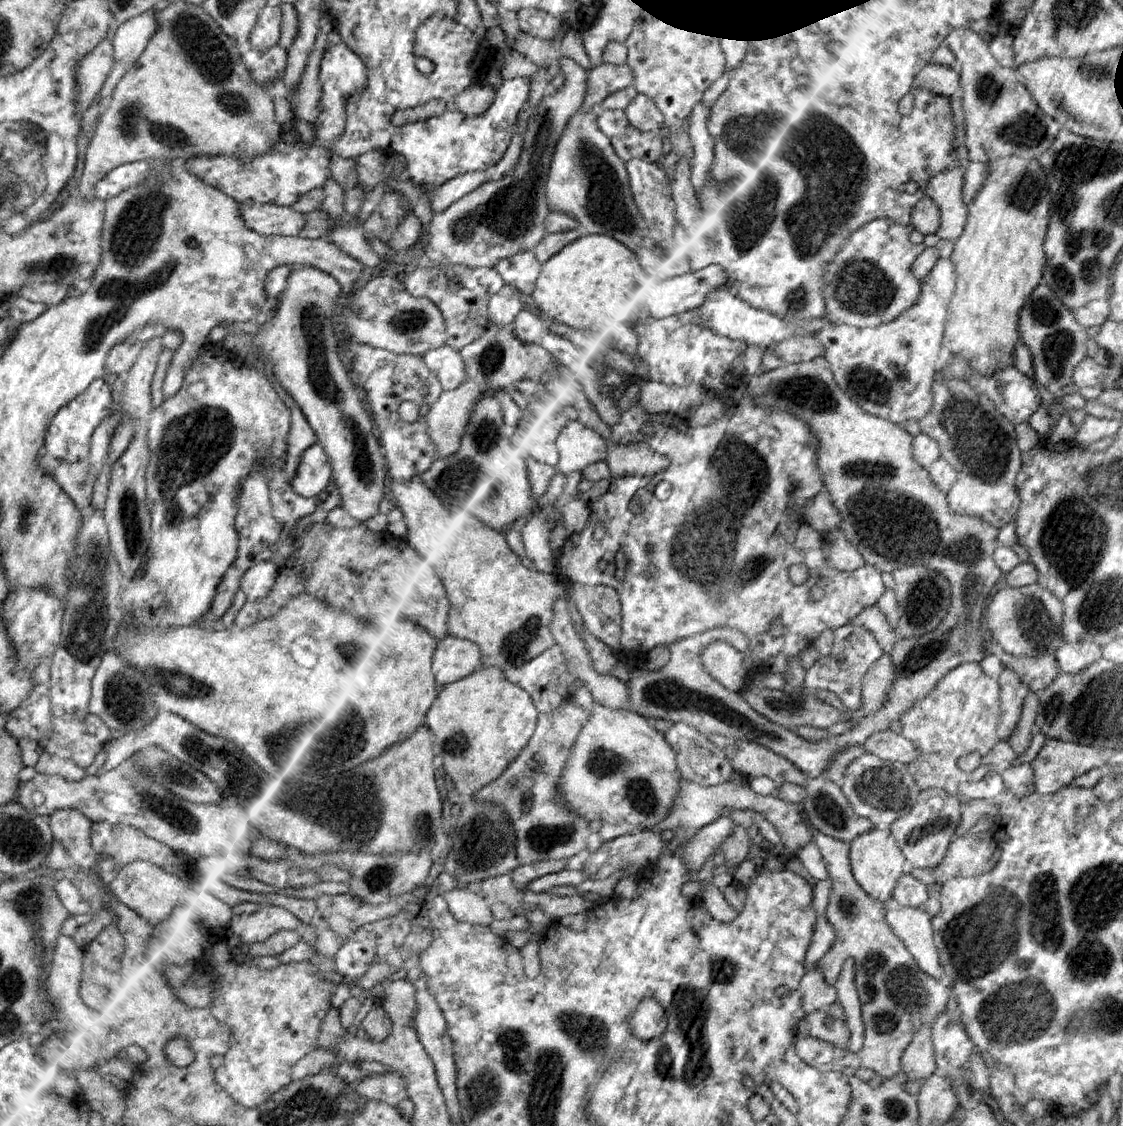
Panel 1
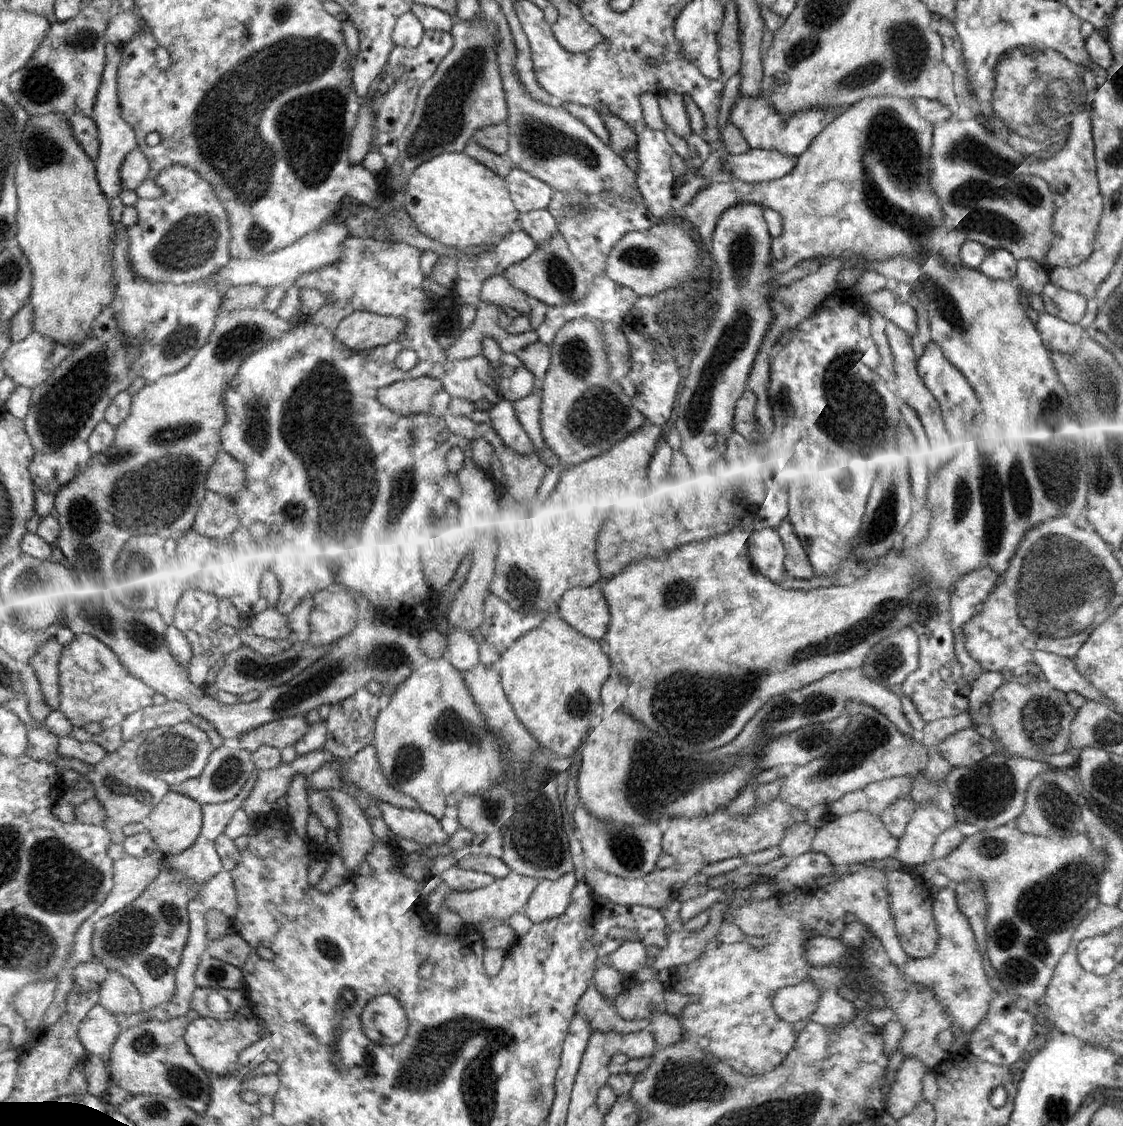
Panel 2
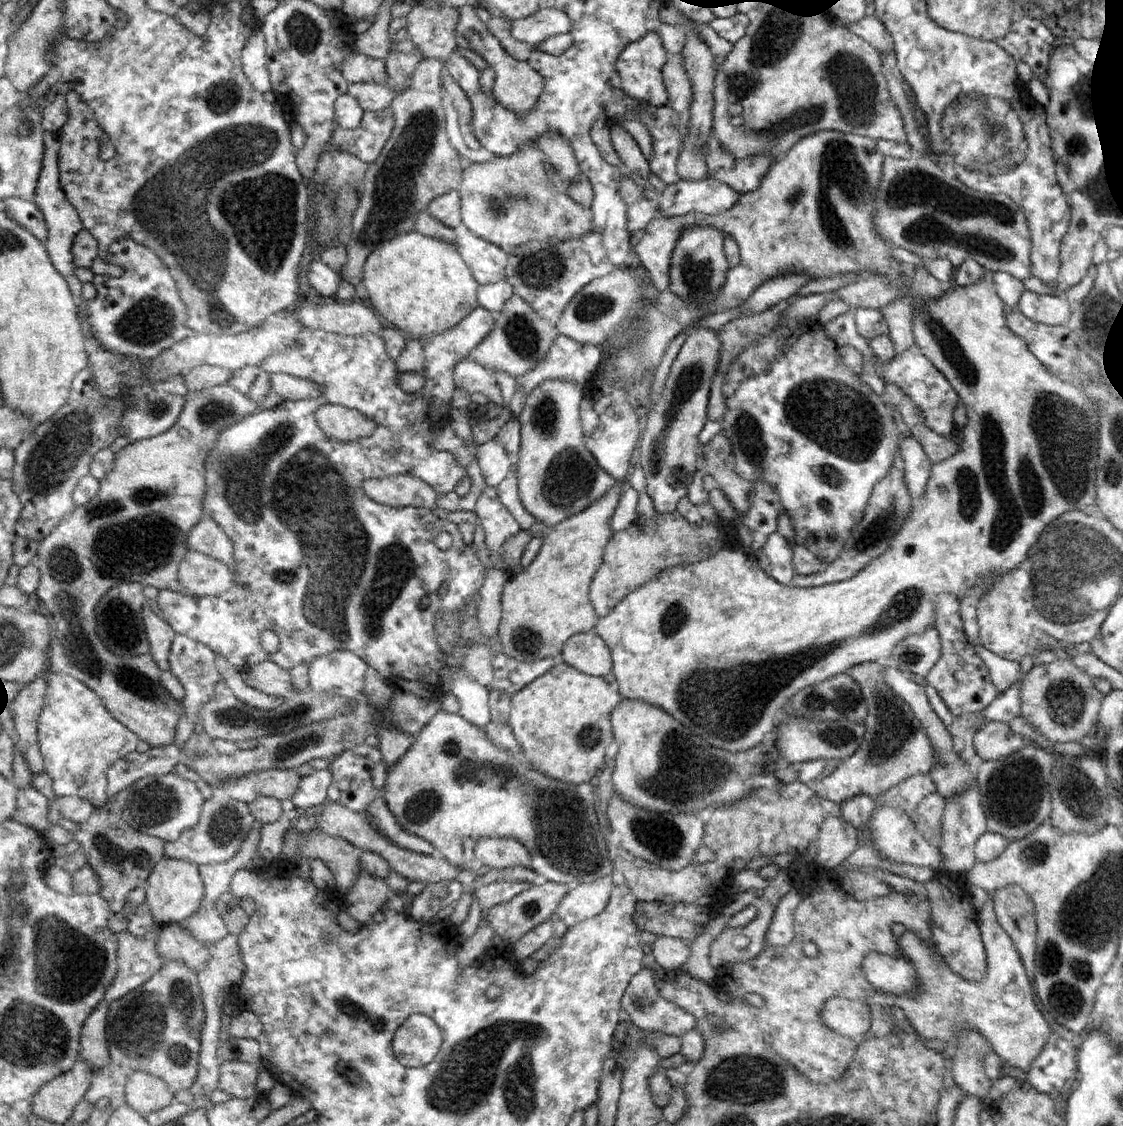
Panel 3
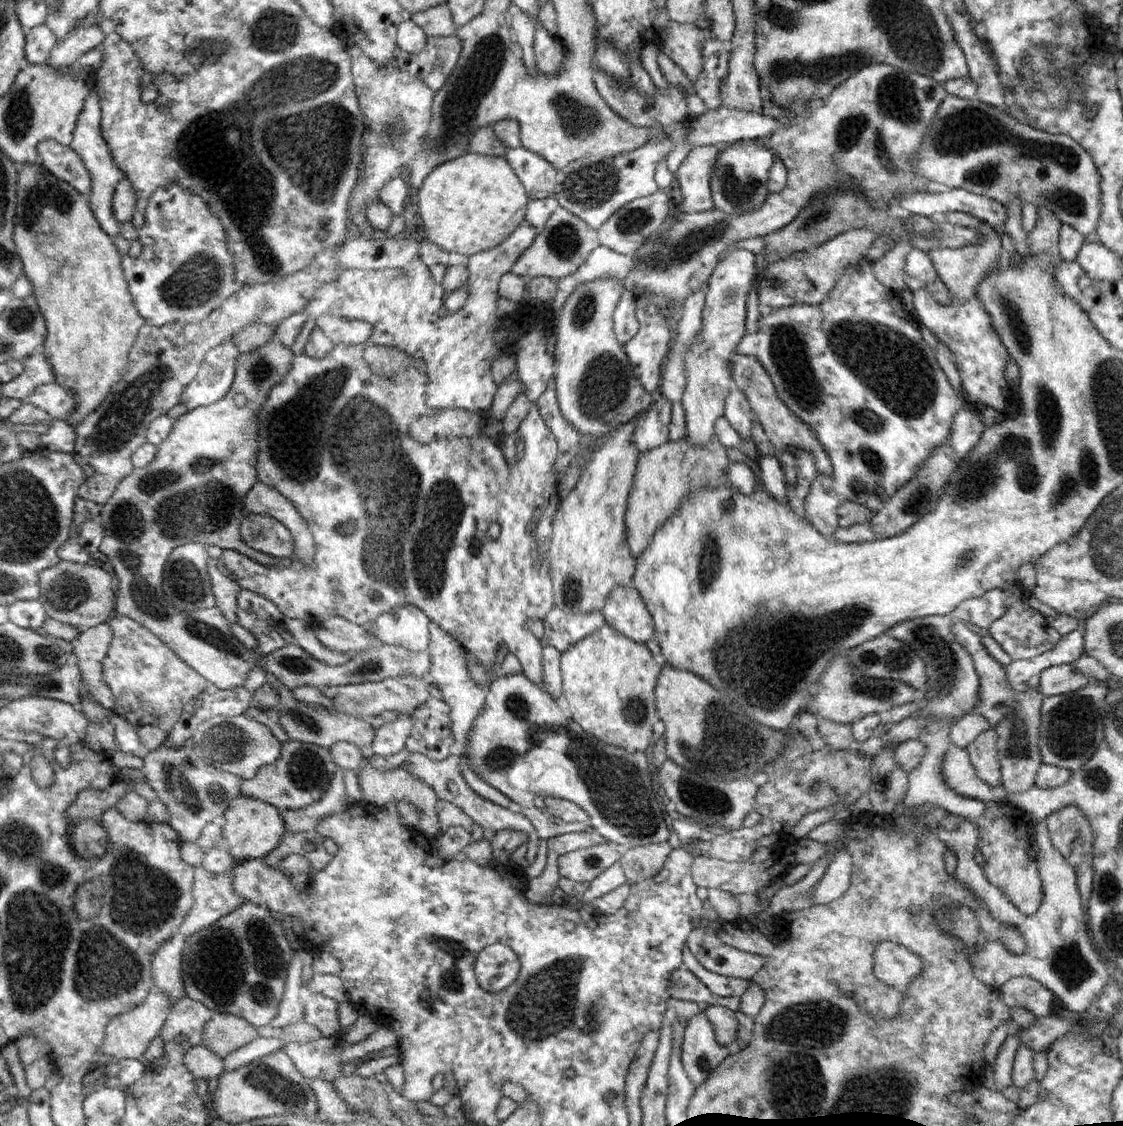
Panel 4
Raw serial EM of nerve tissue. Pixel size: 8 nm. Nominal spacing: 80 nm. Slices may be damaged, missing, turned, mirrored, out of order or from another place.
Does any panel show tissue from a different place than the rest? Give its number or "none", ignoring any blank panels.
none

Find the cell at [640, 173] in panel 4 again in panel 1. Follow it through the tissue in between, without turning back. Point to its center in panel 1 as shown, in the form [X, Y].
[464, 294]

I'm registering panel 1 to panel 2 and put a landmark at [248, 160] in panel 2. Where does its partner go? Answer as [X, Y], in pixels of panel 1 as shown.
[812, 217]

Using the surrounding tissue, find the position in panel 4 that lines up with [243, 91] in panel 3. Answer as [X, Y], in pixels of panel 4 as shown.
[299, 25]

